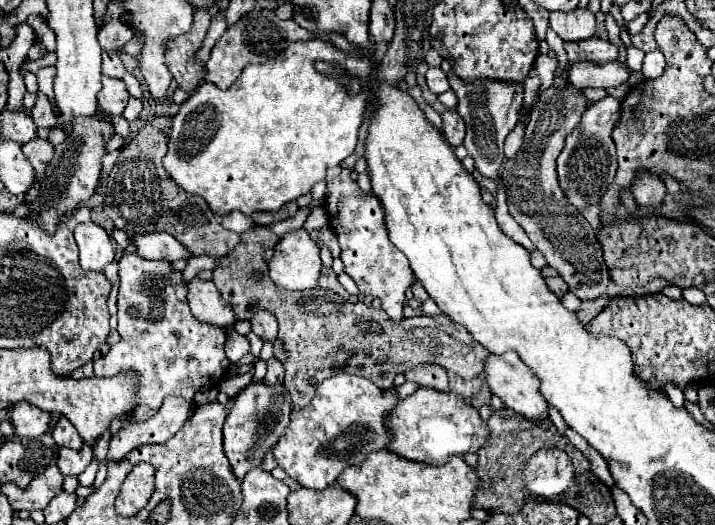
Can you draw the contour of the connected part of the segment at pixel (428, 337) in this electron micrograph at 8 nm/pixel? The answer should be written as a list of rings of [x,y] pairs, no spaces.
[[[255,224],[251,230],[241,234],[241,244],[235,246],[227,256],[221,258],[219,266],[213,270],[213,282],[219,288],[221,296],[231,302],[239,320],[249,320],[251,314],[259,308],[269,310],[279,320],[279,334],[275,338],[275,358],[285,364],[285,386],[293,398],[293,408],[305,408],[315,394],[317,386],[327,378],[339,372],[349,372],[357,376],[365,376],[375,382],[379,388],[393,388],[393,380],[397,374],[405,374],[419,364],[441,364],[447,372],[455,372],[461,378],[475,378],[483,372],[483,360],[489,354],[481,344],[471,340],[471,334],[463,326],[443,326],[431,316],[405,318],[401,324],[393,324],[387,314],[379,308],[363,304],[361,300],[349,302],[335,294],[333,290],[313,288],[313,290],[287,290],[279,288],[269,274],[265,272],[263,252],[267,250],[267,242],[277,242],[279,236],[271,232],[267,226]]]

